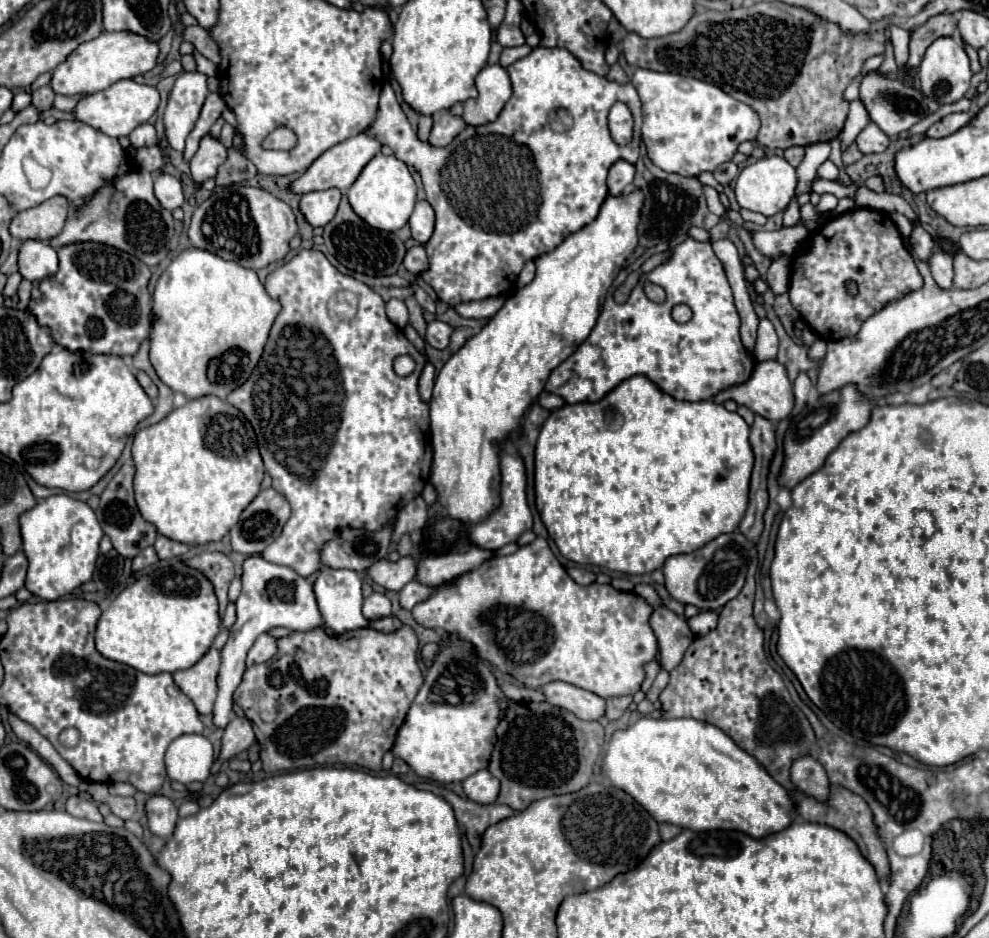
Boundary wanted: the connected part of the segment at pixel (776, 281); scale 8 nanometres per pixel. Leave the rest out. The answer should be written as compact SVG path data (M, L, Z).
M780 254L776 258L772 258L768 274L766 274L766 282L770 284L770 290L774 294L782 294L788 290L788 280L790 280L790 268L788 268L788 256Z

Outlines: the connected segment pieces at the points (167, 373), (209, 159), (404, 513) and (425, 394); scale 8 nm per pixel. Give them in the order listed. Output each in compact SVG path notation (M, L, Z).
M190 248L180 252L160 276L154 288L152 310L156 314L156 322L150 334L150 362L158 378L174 392L180 392L190 400L208 394L226 400L226 396L246 382L256 368L270 328L282 306L266 294L254 270L246 270L236 262L226 262L216 254Z
M210 132L200 140L198 152L190 160L190 176L194 182L204 184L206 180L218 174L218 168L228 158L228 148L220 138L214 138Z
M416 498L412 500L410 504L406 504L400 512L398 512L398 518L396 518L396 526L394 526L394 536L392 536L392 542L400 542L400 538L404 534L410 534L414 530L422 530L424 524L426 524L426 514L428 506L422 498Z
M428 362L426 368L424 368L424 372L422 372L422 376L420 376L420 388L418 388L420 390L420 398L424 402L430 402L430 398L432 398L434 380L436 380L436 368L434 368L432 362Z

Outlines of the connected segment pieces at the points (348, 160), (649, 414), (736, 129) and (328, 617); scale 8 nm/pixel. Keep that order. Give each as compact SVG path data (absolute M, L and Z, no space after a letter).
M358 134L354 138L348 138L348 140L332 146L330 150L326 150L322 156L318 156L304 174L300 174L294 182L290 182L290 192L294 192L294 194L308 194L308 192L328 190L328 188L338 188L338 190L346 192L352 186L352 182L358 178L360 170L378 152L380 152L380 142L376 142L374 138L370 138L366 134Z
M636 374L624 382L620 382L614 390L610 390L598 402L578 402L566 404L546 418L538 442L536 442L536 468L534 468L534 490L536 490L536 510L550 534L556 542L560 554L576 564L592 564L608 570L624 572L624 574L644 574L656 568L662 568L664 560L672 554L686 554L702 548L710 538L718 534L736 530L742 514L748 506L748 484L750 472L754 464L752 448L748 442L750 426L736 414L728 412L722 404L704 400L704 402L682 402L662 392L648 376Z
M638 68L630 82L642 100L642 140L648 158L666 172L686 178L714 172L720 164L730 162L738 146L746 140L754 140L760 130L760 116L714 84L644 68Z
M322 568L318 572L318 578L314 582L314 592L318 600L320 614L324 622L336 632L342 634L346 630L356 630L368 626L368 620L362 614L362 580L354 570L334 570L334 568Z

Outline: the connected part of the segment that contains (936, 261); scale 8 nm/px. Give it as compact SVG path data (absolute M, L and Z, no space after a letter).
M936 250L934 258L930 258L928 266L932 270L932 276L934 276L936 284L942 290L952 290L954 288L954 264L952 264L950 254L946 254L942 250Z

